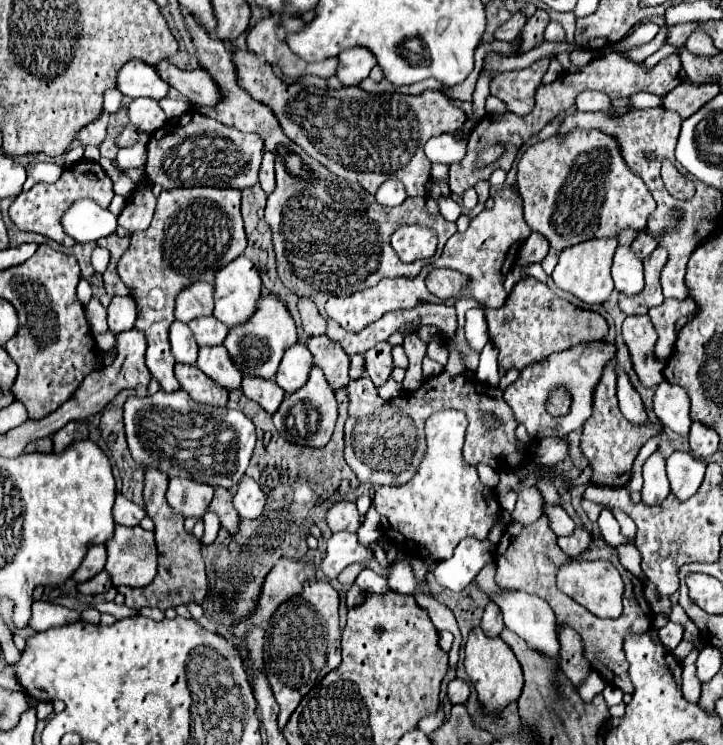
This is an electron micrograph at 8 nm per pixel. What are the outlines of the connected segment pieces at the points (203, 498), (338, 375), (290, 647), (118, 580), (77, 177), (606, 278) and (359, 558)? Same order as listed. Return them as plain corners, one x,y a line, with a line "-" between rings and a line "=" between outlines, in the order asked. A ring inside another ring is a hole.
169,479
167,503
175,513
183,517
201,519
207,512
214,496
214,488
204,483
195,483
191,479
=
319,335
307,341
307,349
313,353
315,365
325,369
325,377
335,391
349,383
349,355
339,341
329,341
327,335
=
315,581
315,583
307,583
303,587
301,595
283,603
281,609
275,613
275,619
271,619
265,625
265,647
263,647
265,673
267,673
267,679
275,693
275,699
281,707
279,729
283,729
287,725
291,713
297,709
299,701
313,689
313,685
319,683
341,661
341,629
339,629
337,607
339,607
339,593
329,583
=
115,525
115,535
111,541
105,543
109,559
107,559
107,573
113,579
115,587
129,585
129,587
145,587
155,579
157,573
157,547
155,547
155,535
151,531
137,527
125,527
=
79,161
71,169
67,167
57,183
49,183
49,185
47,183
37,183
37,185
33,185
33,189
21,193
13,201
13,205
9,207
9,217
21,231
41,233
41,235
45,235
45,237
49,237
49,239
53,239
53,241
57,241
65,247
71,247
75,243
75,239
69,237
63,229
59,229
59,219
63,217
65,209
69,209
79,199
93,199
101,207
109,207
113,195
115,195
113,193
113,183
107,177
107,173
103,171
103,167
99,163
=
591,239
579,245
573,245
571,249
563,249
559,253
559,261
551,275
555,285
567,293
573,293
583,303
589,303
589,305
605,303
613,293
611,265
613,265
613,255
617,245
619,245
617,239
=
339,531
327,541
327,557
321,563
321,571
333,581
351,563
364,563
375,559
371,545
361,545
355,533

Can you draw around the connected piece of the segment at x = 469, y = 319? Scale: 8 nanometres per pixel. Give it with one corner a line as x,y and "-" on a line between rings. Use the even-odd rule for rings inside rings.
469,309
467,311
467,315
465,315
465,337
471,345
471,349
477,353
481,353
483,347
487,345
489,335
487,335
487,321
483,315
483,309

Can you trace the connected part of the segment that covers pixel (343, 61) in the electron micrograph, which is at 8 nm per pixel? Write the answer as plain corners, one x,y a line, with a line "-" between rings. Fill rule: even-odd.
361,45
349,47
343,53
339,53
339,69
337,77
343,85
357,85
361,79
369,75
369,71
377,65
375,55

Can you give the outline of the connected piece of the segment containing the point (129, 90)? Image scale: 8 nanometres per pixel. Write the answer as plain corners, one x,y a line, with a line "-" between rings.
131,59
123,65
117,77
117,89
127,97
153,97
163,99
169,93
167,81
163,81
157,69
139,59

